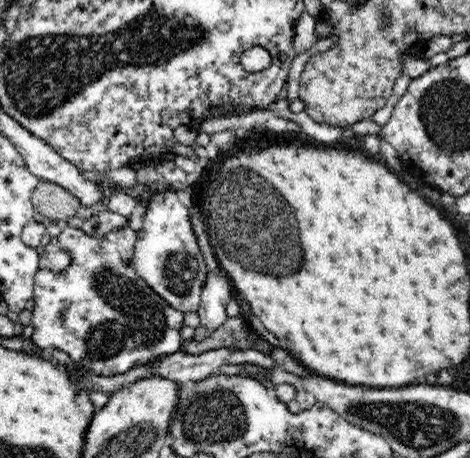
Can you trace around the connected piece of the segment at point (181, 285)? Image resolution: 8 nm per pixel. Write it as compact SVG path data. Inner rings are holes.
M158 192L151 196L144 225L137 232L133 248L133 267L149 286L176 310L197 311L210 271L198 246L190 212L174 192Z

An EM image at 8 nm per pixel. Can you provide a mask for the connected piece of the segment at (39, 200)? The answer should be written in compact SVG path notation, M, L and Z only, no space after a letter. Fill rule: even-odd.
M40 180L32 204L36 213L59 221L74 217L81 207L81 199L55 183Z

